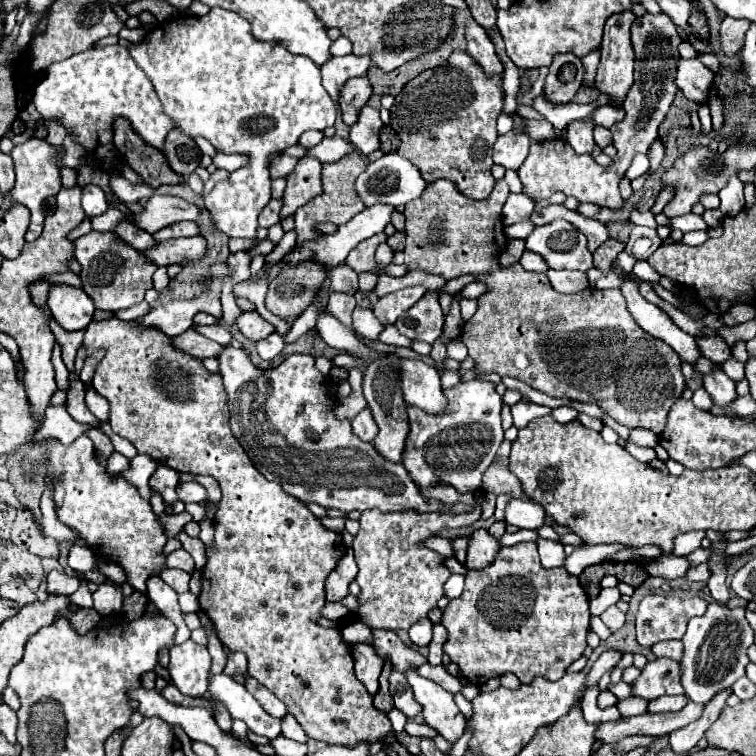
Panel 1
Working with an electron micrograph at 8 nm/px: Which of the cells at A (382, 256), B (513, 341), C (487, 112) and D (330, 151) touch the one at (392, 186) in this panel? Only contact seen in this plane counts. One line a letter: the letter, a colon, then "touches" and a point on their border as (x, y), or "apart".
A: apart
B: touches (418, 197)
C: touches (413, 165)
D: apart

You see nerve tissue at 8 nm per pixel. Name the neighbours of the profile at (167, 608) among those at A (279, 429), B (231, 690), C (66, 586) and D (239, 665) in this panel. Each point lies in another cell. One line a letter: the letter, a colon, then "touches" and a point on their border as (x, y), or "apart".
A: apart
B: apart
C: apart
D: apart

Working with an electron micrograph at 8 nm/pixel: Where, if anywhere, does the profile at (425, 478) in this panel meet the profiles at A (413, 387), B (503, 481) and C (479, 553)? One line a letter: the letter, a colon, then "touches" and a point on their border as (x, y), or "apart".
A: touches (429, 412)
B: touches (490, 464)
C: apart

